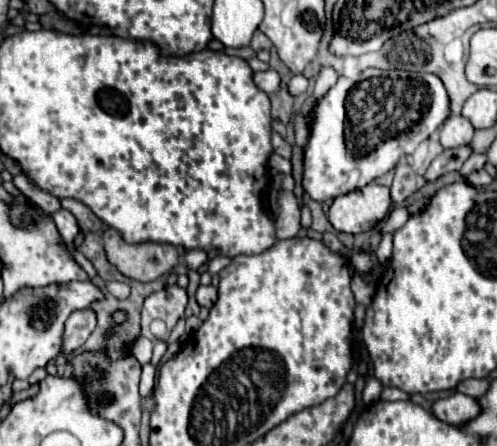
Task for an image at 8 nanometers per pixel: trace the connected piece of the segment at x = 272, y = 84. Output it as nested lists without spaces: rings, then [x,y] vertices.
[[[273,69],[261,71],[261,73],[255,73],[255,85],[265,93],[277,93],[281,87],[281,77]]]

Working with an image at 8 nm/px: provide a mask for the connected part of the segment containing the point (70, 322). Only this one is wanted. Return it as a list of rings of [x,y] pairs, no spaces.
[[[81,309],[71,313],[71,317],[67,319],[65,325],[65,335],[63,335],[63,353],[73,353],[75,349],[79,349],[87,337],[93,333],[97,323],[95,311],[93,309]]]

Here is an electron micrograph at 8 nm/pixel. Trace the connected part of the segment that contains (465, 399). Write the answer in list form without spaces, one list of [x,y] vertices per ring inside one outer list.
[[[453,393],[445,399],[437,399],[431,407],[433,415],[445,423],[451,425],[463,425],[465,421],[473,419],[479,415],[481,407],[477,403],[477,399],[463,395],[463,393]]]

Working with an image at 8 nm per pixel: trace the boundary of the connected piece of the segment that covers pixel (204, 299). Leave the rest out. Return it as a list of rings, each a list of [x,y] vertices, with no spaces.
[[[199,285],[199,289],[197,289],[197,303],[201,305],[201,307],[211,307],[213,303],[215,303],[215,297],[217,297],[217,289],[213,287],[213,285],[207,285],[207,287],[203,287],[203,285]]]

